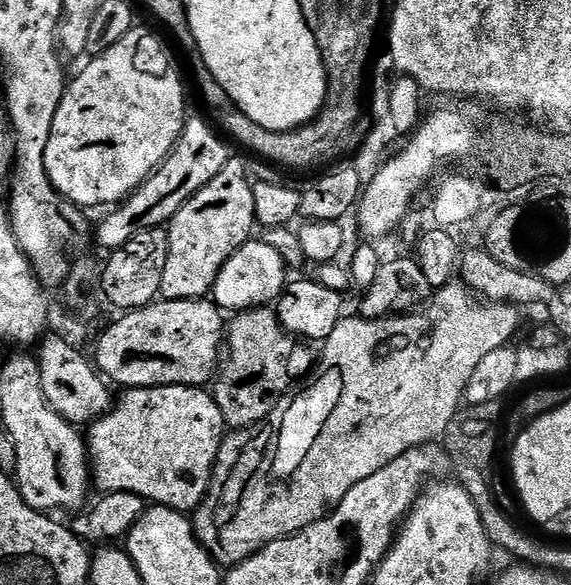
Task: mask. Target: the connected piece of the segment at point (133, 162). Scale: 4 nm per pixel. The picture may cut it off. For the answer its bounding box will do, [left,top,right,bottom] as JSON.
[46,28,188,208]

